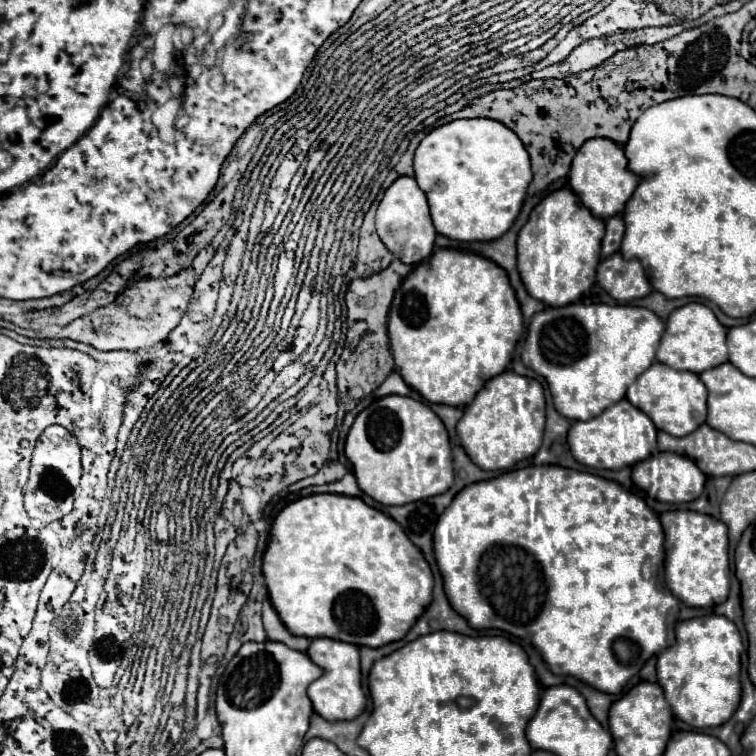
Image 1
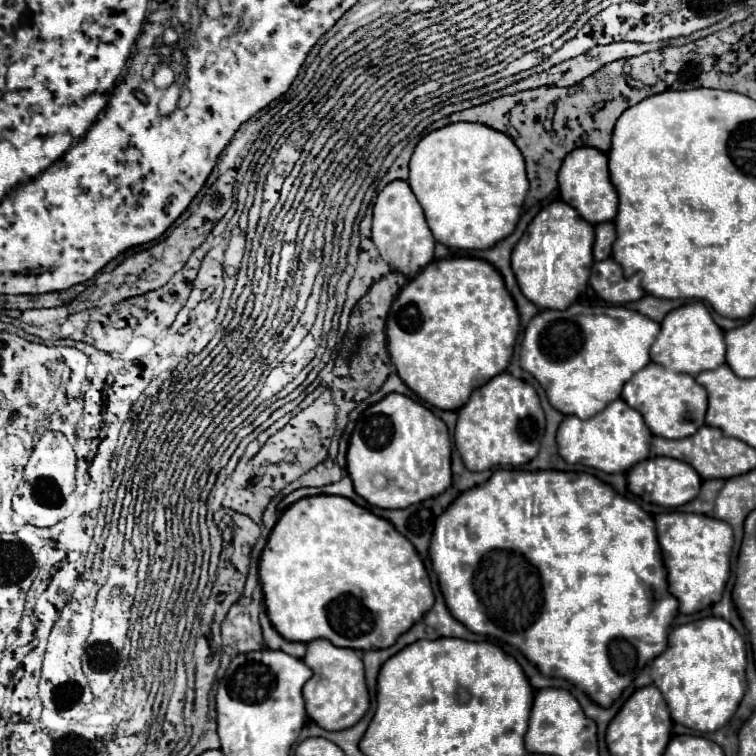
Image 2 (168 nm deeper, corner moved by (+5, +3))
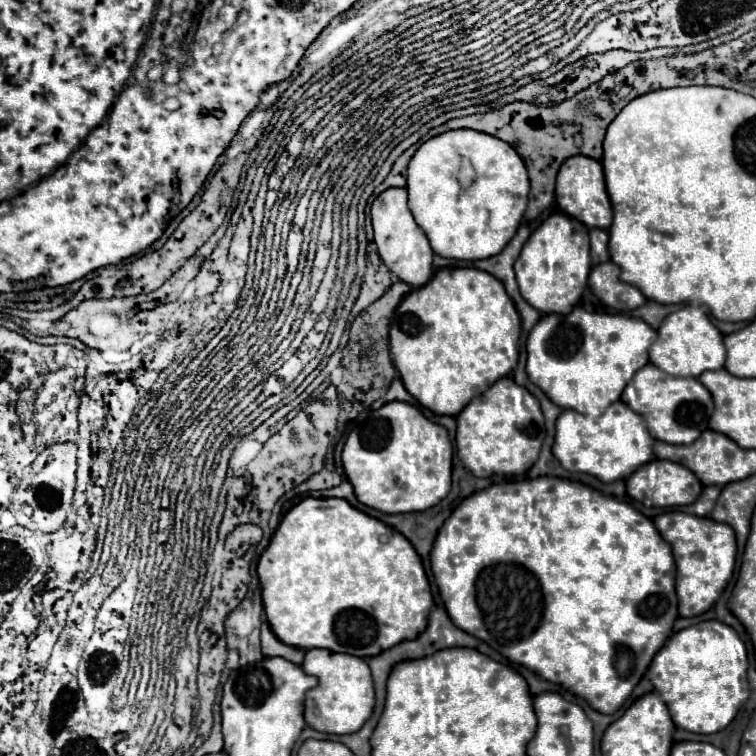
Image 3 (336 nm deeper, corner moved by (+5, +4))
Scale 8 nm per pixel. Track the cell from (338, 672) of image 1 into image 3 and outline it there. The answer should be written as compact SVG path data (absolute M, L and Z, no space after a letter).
M312 649L306 651L304 673L314 675L320 683L306 695L304 719L306 723L322 733L330 735L346 735L356 733L372 715L374 709L374 683L370 675L370 667L364 659L356 659L354 655L336 655L332 651Z

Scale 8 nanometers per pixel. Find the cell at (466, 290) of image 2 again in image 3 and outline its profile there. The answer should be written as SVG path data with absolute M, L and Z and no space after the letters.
M472 267L438 269L424 287L408 293L398 305L390 327L390 353L404 387L422 407L434 415L456 417L472 397L482 395L492 383L514 371L520 331L520 315L494 275Z

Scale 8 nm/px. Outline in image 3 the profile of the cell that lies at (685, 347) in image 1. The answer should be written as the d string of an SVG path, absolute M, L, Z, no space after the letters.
M686 305L680 311L670 313L658 327L658 341L650 347L650 363L668 375L676 377L700 377L704 371L716 371L724 367L724 343L720 331L712 325L706 311L700 305Z

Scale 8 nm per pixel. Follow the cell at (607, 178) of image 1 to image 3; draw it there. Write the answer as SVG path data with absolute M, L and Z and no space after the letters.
M576 155L568 159L568 163L562 163L556 179L556 203L564 215L584 223L588 229L608 229L612 225L612 207L604 185L604 173L596 159L584 159L584 155Z

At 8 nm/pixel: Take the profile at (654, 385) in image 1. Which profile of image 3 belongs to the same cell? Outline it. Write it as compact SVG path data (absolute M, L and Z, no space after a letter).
M652 363L636 371L622 393L622 401L646 419L648 431L654 439L672 445L688 445L696 441L708 429L708 419L714 409L710 391L698 379L672 377Z

